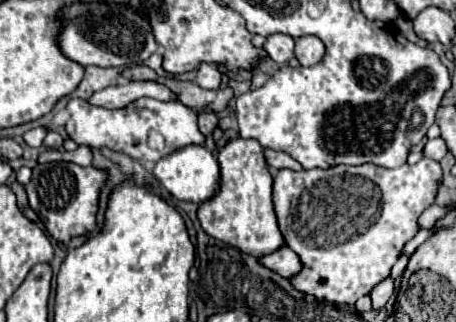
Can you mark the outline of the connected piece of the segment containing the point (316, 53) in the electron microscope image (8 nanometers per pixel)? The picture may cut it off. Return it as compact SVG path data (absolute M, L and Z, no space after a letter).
M306 35L306 37L300 37L296 41L294 53L296 53L296 59L300 61L300 65L310 67L310 65L316 65L316 63L320 63L324 59L326 47L324 47L324 43L318 37Z

